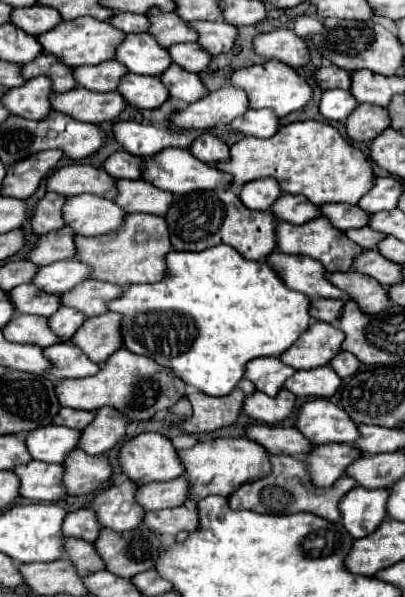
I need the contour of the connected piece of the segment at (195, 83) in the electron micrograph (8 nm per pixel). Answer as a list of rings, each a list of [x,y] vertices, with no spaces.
[[[171,64],[169,70],[165,70],[161,74],[161,80],[169,88],[171,98],[179,98],[187,104],[191,104],[195,100],[201,100],[207,94],[207,86],[199,78],[199,74],[187,72],[187,70],[183,70],[175,64]]]

